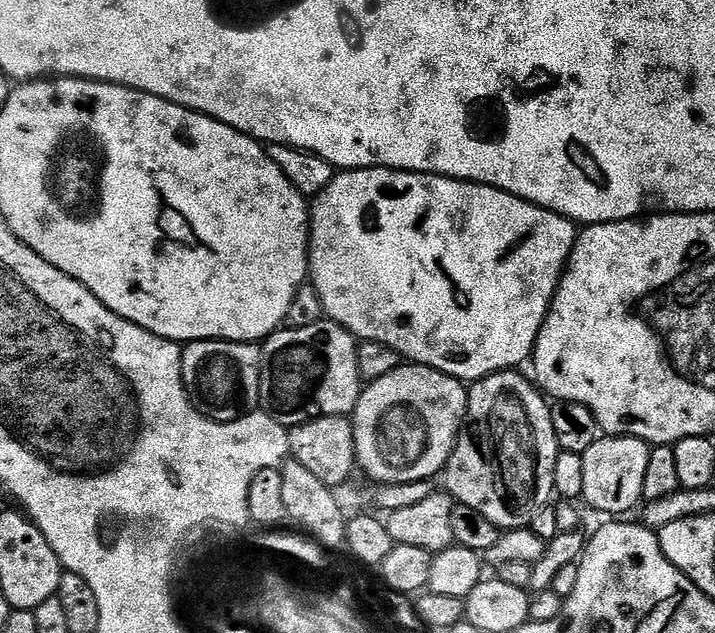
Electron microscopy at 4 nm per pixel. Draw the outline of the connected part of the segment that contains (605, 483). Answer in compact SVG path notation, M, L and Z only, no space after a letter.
M604 436L594 442L582 454L582 500L596 512L605 512L605 517L620 518L623 512L639 509L644 500L642 482L646 482L646 466L650 463L652 448L644 440L633 436Z

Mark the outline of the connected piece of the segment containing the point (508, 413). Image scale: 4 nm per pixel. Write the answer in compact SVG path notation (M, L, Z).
M519 371L495 372L475 381L468 388L468 413L464 426L442 473L443 487L457 505L482 514L496 528L511 530L529 523L532 495L536 492L536 460L532 457L532 428L528 425L528 412L516 391L520 388Z

